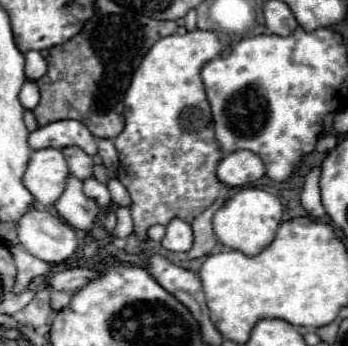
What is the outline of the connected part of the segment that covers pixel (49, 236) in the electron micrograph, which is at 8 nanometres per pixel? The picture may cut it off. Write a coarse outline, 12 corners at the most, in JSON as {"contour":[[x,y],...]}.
{"contour":[[38,208],[20,218],[18,240],[54,264],[78,250],[76,232]]}

